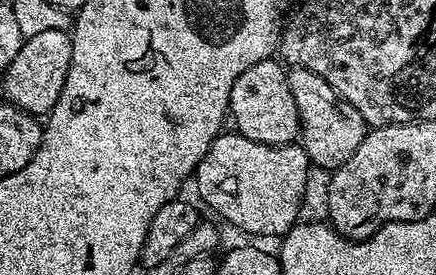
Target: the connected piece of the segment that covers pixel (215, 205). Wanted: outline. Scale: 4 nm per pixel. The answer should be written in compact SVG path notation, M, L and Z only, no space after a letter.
M229 130L215 138L199 162L195 181L202 202L227 223L253 236L280 238L298 223L309 172L309 156L300 143L260 144L236 130Z

